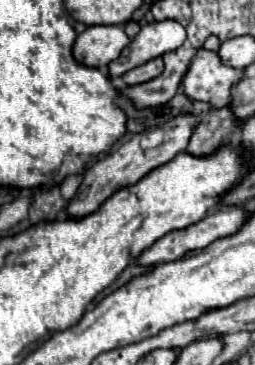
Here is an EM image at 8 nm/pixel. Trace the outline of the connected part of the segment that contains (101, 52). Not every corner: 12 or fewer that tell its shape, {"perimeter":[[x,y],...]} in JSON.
{"perimeter":[[88,26],[78,64],[104,68],[130,44],[122,26]]}

